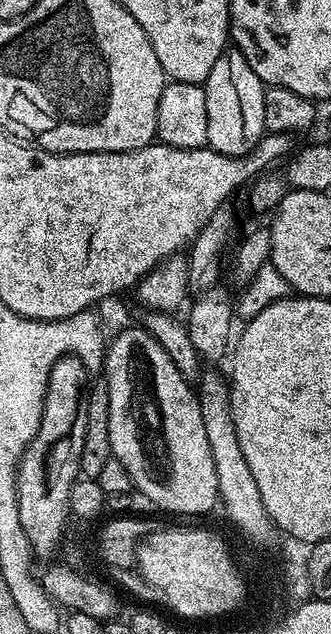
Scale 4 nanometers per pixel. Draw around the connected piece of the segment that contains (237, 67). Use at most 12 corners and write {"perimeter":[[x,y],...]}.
{"perimeter":[[229,47],[203,84],[207,148],[247,157],[266,132],[264,82]]}

